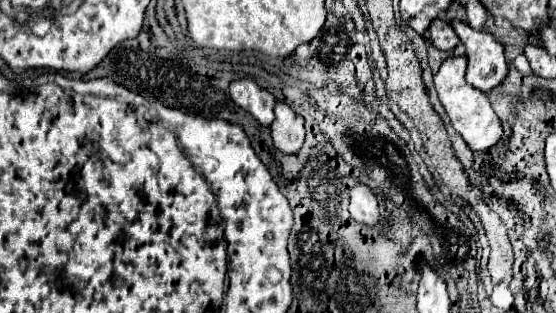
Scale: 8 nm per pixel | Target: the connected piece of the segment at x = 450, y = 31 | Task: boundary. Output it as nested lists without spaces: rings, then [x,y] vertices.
[[[436,18],[436,20],[432,22],[428,34],[430,34],[432,44],[434,44],[436,48],[440,48],[440,50],[454,50],[454,48],[460,44],[458,34],[454,32],[454,28],[452,28],[452,24],[450,24],[448,20]]]

